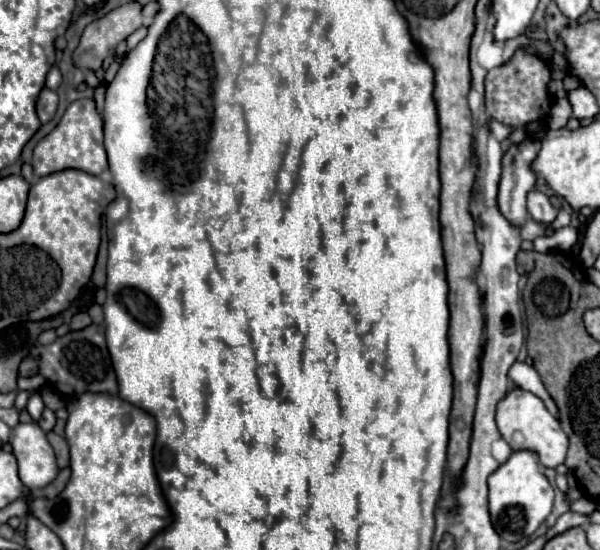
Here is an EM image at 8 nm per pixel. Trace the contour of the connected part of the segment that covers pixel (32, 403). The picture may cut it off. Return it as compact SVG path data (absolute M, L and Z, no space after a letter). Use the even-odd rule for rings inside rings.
M33 392L31 394L31 398L29 398L29 402L27 402L27 410L29 410L29 414L31 414L31 418L37 422L39 418L41 418L41 412L43 412L43 400L41 400L41 396L37 394L37 392Z

